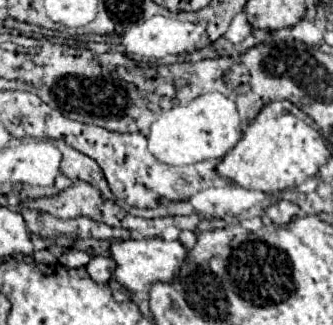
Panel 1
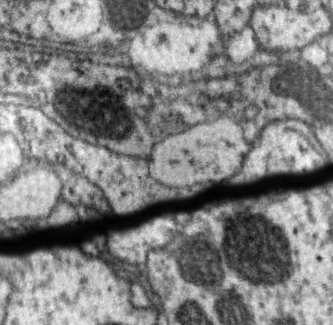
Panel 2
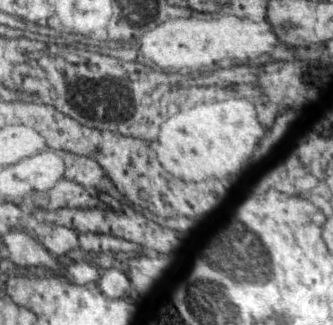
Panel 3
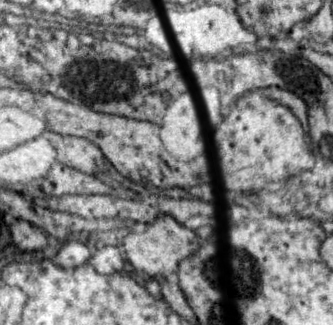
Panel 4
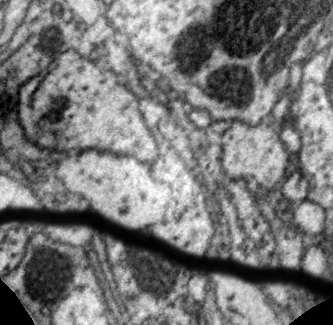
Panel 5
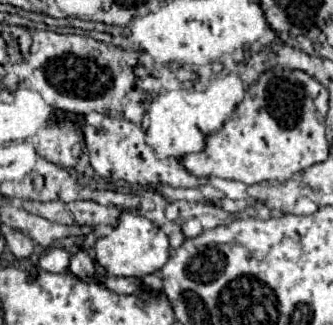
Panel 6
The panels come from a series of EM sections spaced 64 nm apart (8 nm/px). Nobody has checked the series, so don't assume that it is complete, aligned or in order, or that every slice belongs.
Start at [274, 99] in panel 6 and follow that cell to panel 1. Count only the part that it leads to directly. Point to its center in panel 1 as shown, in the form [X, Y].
[281, 149]

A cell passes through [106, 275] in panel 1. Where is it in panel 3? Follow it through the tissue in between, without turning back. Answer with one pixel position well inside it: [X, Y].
[115, 284]

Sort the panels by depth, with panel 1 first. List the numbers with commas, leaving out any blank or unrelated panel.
1, 2, 3, 4, 5, 6

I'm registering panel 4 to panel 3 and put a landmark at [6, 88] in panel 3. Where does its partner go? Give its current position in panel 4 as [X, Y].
[4, 75]

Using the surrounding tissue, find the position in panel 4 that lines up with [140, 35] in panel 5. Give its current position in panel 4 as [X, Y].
[276, 234]

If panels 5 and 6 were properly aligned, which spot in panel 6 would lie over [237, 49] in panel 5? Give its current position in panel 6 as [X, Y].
[228, 294]

